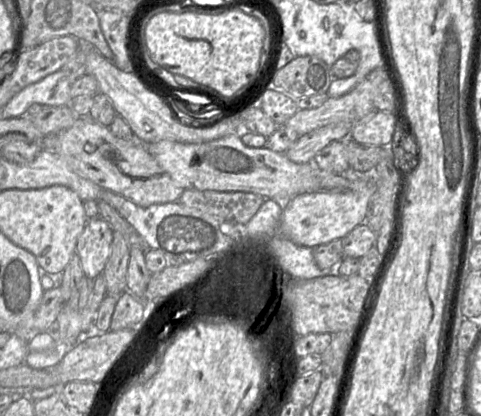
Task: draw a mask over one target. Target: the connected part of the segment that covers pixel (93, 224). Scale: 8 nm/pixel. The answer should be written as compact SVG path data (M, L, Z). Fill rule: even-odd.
M100 216L88 219L76 244L84 275L95 279L102 274L109 258L113 230Z

